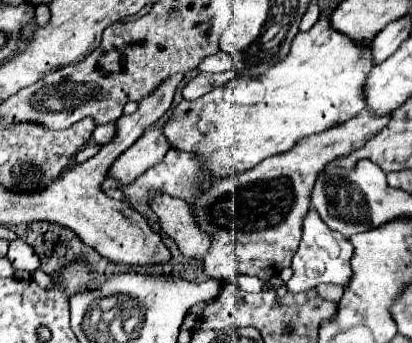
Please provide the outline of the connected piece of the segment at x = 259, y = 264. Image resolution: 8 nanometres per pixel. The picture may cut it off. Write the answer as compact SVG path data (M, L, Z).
M365 109L337 127L301 139L281 155L263 159L249 171L219 179L219 183L193 203L195 221L213 239L211 251L203 261L205 273L221 281L233 279L235 275L255 275L269 281L281 269L289 267L301 241L303 215L309 209L309 195L317 173L327 163L363 147L385 123L389 123L389 115L377 117Z

